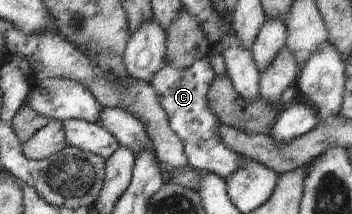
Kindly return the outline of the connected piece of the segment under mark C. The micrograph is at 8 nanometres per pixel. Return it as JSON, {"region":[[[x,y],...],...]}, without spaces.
{"region":[[[208,58],[200,59],[193,62],[192,66],[185,69],[177,69],[175,66],[166,62],[152,79],[150,83],[156,91],[159,103],[168,115],[170,126],[177,134],[183,144],[184,152],[186,153],[190,166],[193,166],[197,171],[206,171],[208,173],[217,174],[220,178],[226,180],[231,174],[234,174],[241,166],[241,155],[230,150],[219,137],[218,120],[215,114],[208,106],[207,92],[214,80],[215,74],[210,65]]]}

